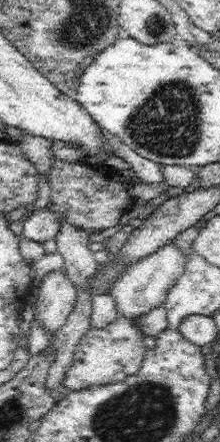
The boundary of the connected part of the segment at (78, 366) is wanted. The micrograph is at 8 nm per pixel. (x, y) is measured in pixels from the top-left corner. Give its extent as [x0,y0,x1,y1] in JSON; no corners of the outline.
[62,314,148,390]

